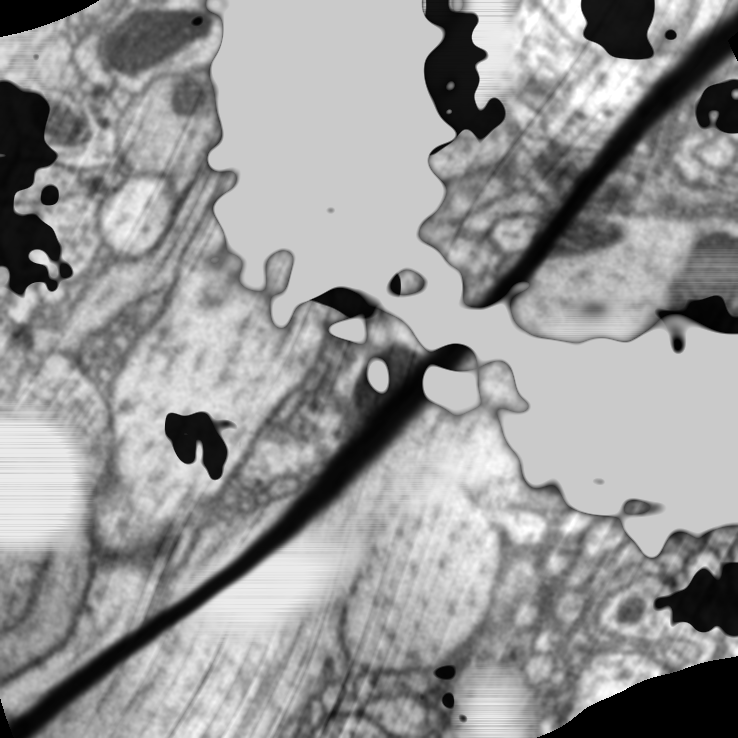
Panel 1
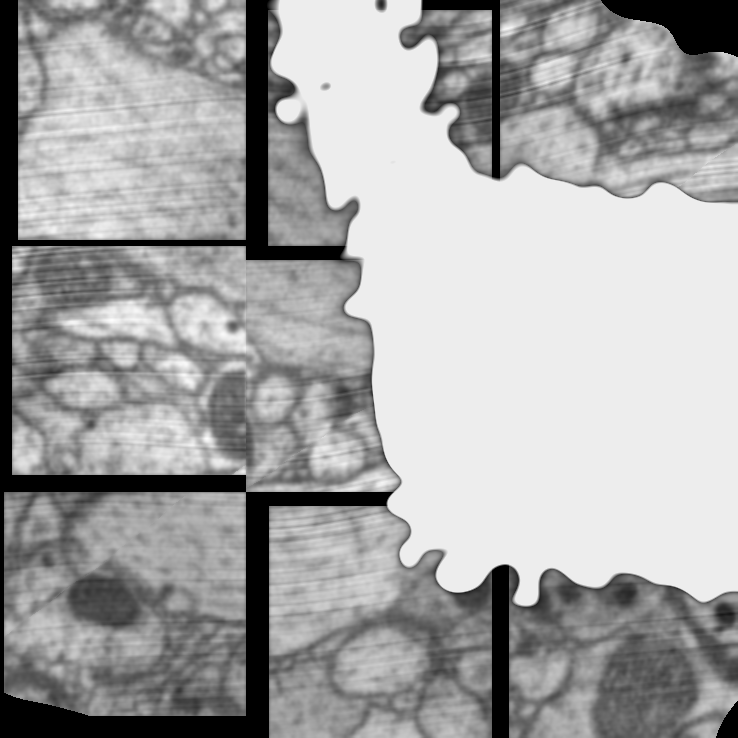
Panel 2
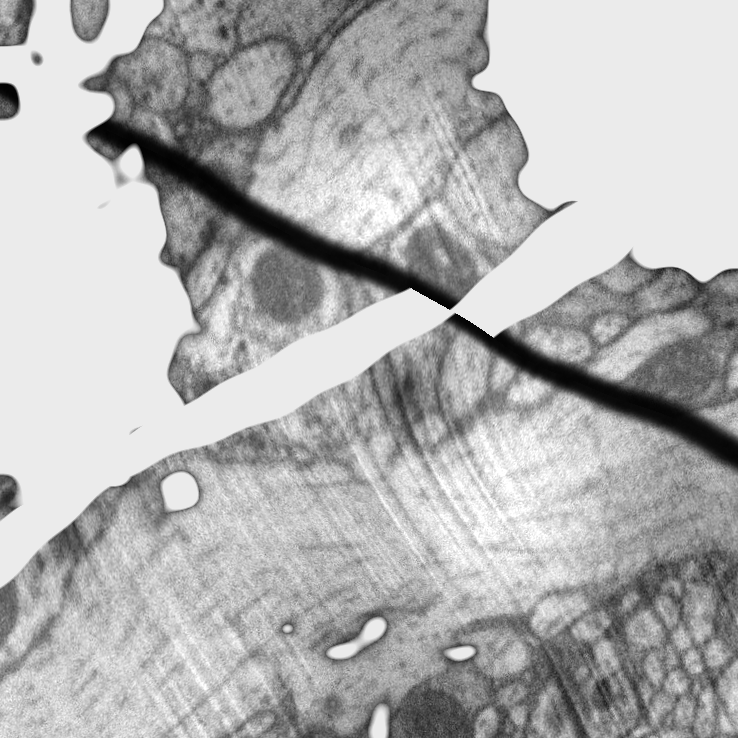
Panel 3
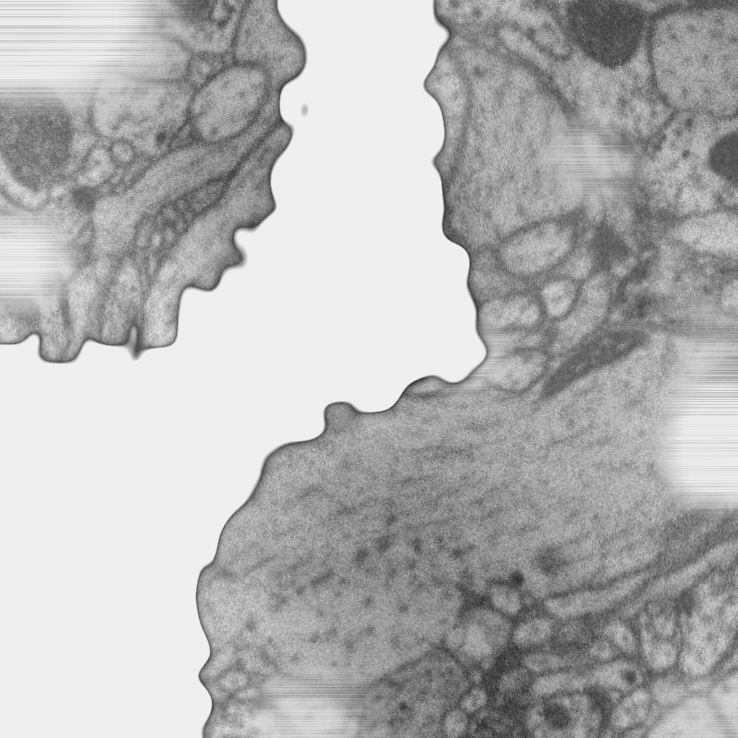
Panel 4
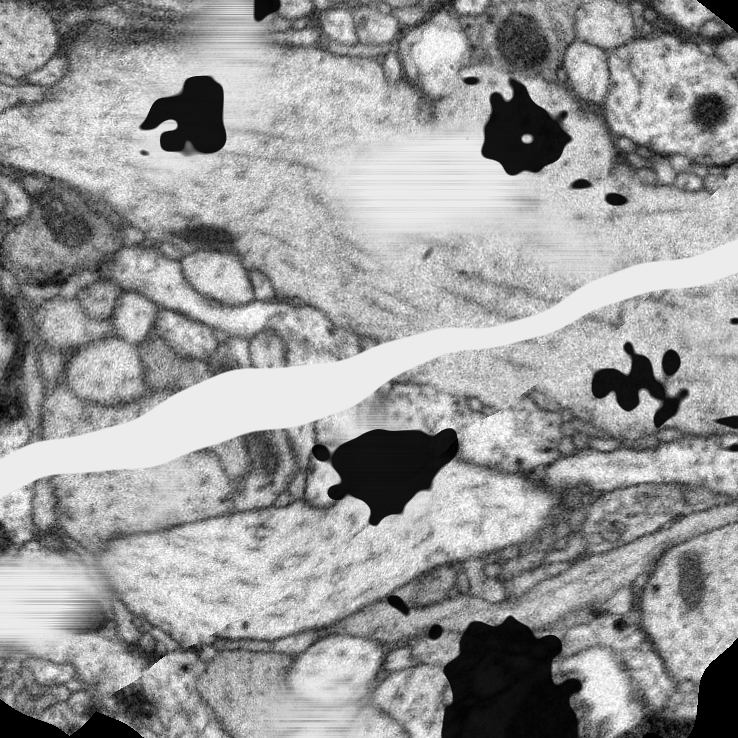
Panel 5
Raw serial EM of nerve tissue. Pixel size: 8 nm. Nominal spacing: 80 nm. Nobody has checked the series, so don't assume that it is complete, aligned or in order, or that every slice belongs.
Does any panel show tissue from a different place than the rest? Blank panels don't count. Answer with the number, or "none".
none

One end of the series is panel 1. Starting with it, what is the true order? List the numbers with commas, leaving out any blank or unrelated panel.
1, 4, 5, 2, 3

